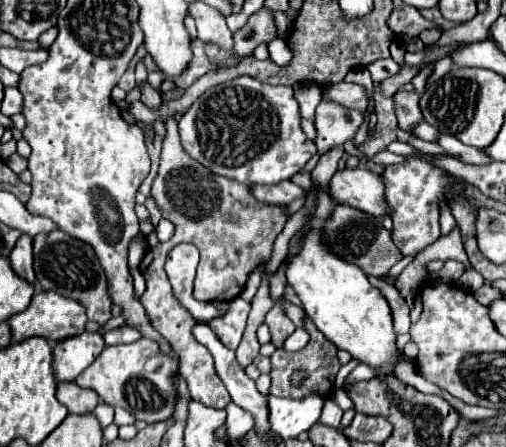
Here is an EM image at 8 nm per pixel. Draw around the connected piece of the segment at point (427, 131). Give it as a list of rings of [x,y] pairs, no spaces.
[[[425,120],[419,122],[419,124],[413,128],[413,132],[415,132],[421,140],[427,140],[427,138],[429,138],[429,140],[435,140],[435,138],[439,136],[439,132],[435,132],[435,130],[425,122]]]

